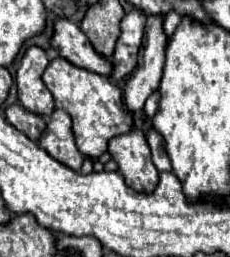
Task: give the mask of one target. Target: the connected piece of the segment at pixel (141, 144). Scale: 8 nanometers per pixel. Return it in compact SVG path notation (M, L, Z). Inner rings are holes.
M129 131L109 141L109 153L119 165L125 183L139 193L153 193L159 183L159 171L151 161L151 149L143 131Z

